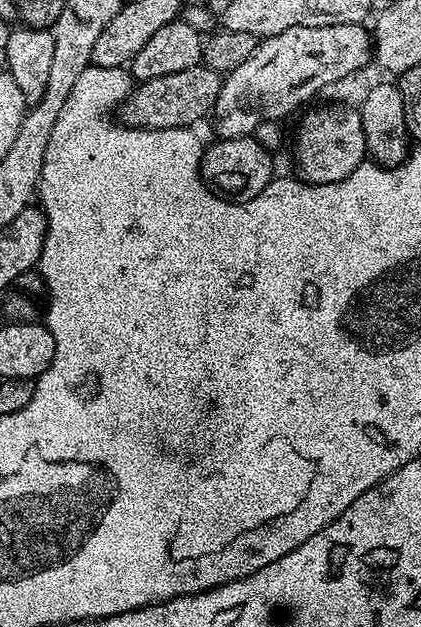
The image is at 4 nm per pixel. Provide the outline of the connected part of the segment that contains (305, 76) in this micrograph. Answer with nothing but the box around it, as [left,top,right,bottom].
[213,24,373,139]

